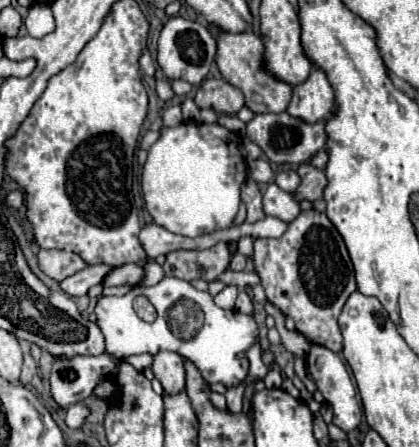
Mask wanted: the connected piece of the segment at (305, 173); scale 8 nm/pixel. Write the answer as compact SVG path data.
M304 162L300 168L298 168L298 174L300 174L300 178L302 178L302 184L298 186L298 190L294 192L294 198L296 200L318 200L318 198L322 198L322 194L324 194L324 188L326 188L326 184L328 184L328 180L326 180L326 174L324 174L324 170L318 170L318 168L314 168L310 162Z

